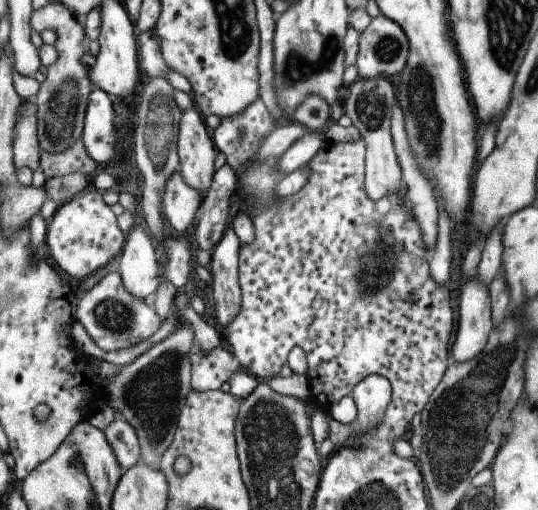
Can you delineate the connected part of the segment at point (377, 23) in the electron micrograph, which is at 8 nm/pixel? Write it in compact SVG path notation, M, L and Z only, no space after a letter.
M378 16L370 24L370 28L362 34L360 42L360 56L356 60L360 68L360 78L362 80L378 80L380 76L392 76L396 72L404 72L408 68L408 60L412 54L412 42L408 38L408 32L404 32L402 24L388 16Z

